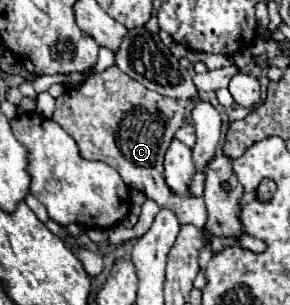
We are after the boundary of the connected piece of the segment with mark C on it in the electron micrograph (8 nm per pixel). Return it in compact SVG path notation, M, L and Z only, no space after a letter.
M112 65L58 97L52 121L72 135L82 159L108 163L120 173L128 187L142 191L148 199L156 201L160 209L174 211L182 225L192 223L198 229L204 227L208 217L204 199L172 193L164 183L164 155L168 151L168 143L172 143L176 131L186 121L186 109L178 99L146 89Z

